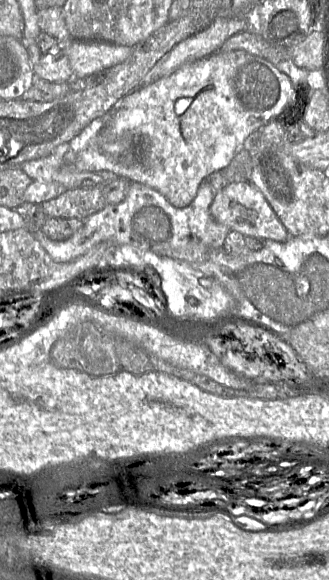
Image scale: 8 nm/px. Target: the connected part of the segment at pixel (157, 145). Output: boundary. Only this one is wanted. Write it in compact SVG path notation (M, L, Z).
M218 50L208 57L194 60L182 65L172 74L160 78L149 85L139 87L131 91L110 112L102 117L104 118L104 128L105 130L108 129L108 133L119 136L134 135L134 137L140 138L139 162L134 164L121 163L103 154L99 147L98 134L90 145L76 156L73 165L78 171L108 171L119 177L125 177L131 181L145 184L164 195L173 206L177 208L186 207L196 197L198 188L203 181L207 180L207 178L215 172L225 169L231 163L235 155L244 148L244 142L248 136L260 129L262 126L266 125L271 120L276 119L278 121L286 114L295 112L298 107L298 97L301 92L305 93L304 89L299 84L295 86L290 78L278 70L270 61L243 50Z

